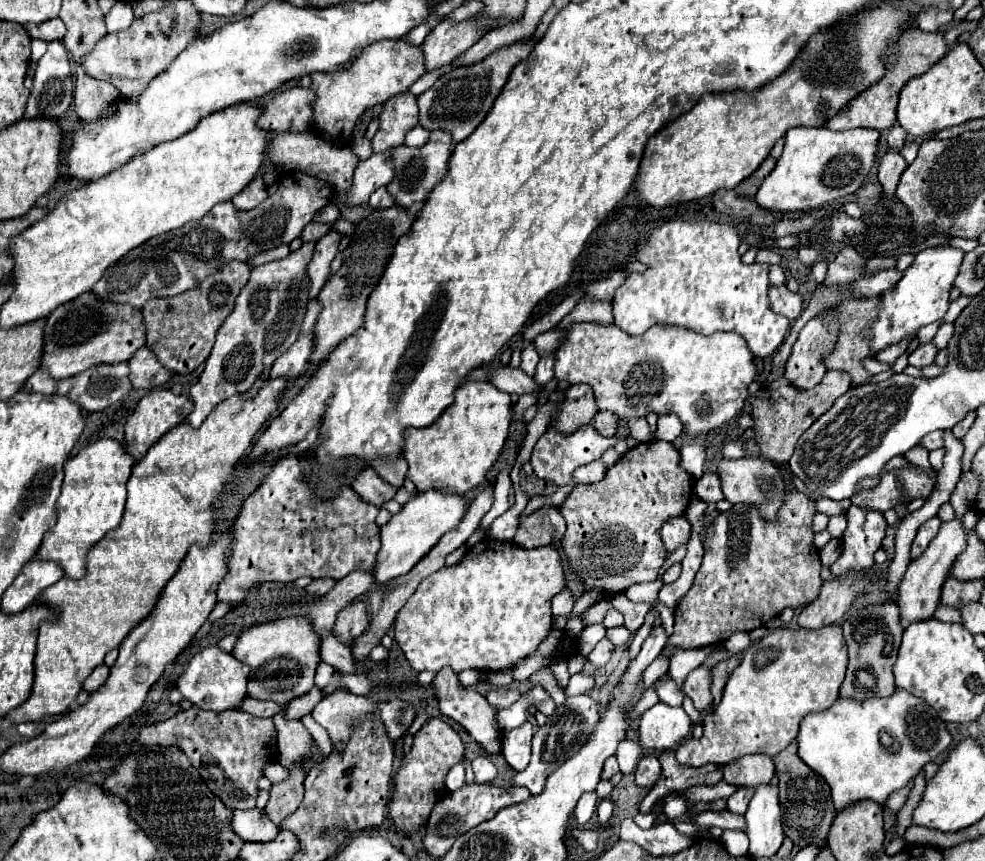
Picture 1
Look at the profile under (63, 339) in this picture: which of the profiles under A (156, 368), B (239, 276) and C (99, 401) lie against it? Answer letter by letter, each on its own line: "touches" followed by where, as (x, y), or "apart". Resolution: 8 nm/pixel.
A: touches (134, 351)
B: touches (143, 326)
C: touches (81, 372)

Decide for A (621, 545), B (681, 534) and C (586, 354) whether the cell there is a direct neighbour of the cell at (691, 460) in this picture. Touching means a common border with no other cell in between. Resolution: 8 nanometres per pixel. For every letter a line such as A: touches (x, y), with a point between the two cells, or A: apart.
A: touches (683, 468)
B: apart
C: touches (692, 440)

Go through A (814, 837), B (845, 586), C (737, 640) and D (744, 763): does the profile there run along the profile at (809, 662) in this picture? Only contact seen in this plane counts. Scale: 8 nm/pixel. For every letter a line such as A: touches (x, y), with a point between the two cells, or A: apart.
A: touches (783, 749)
B: touches (820, 627)
C: touches (746, 649)
D: touches (748, 754)

